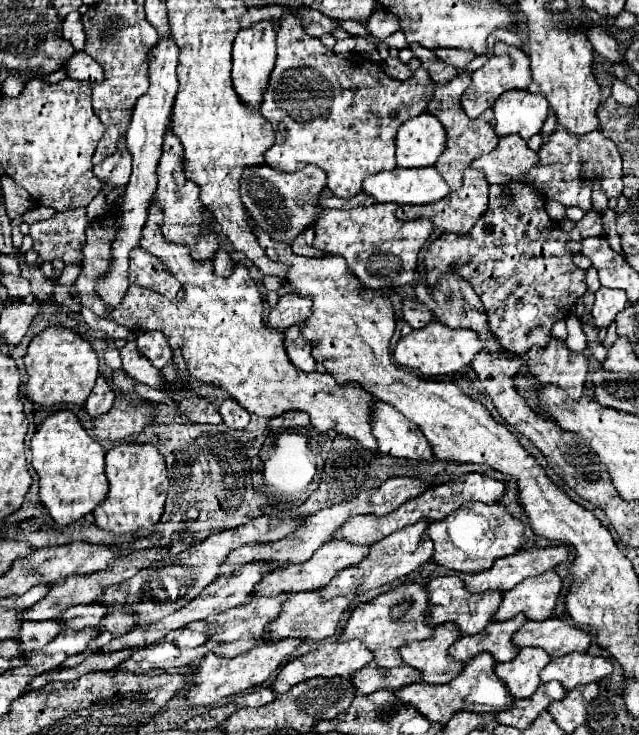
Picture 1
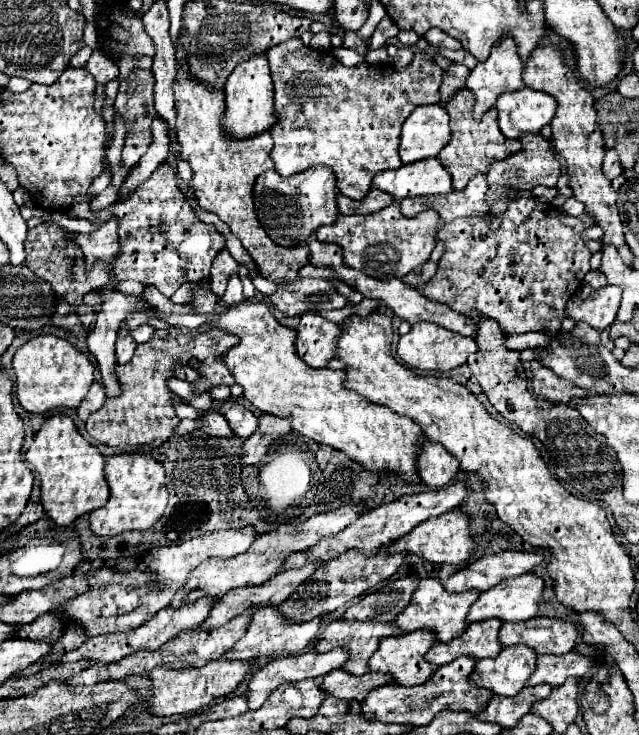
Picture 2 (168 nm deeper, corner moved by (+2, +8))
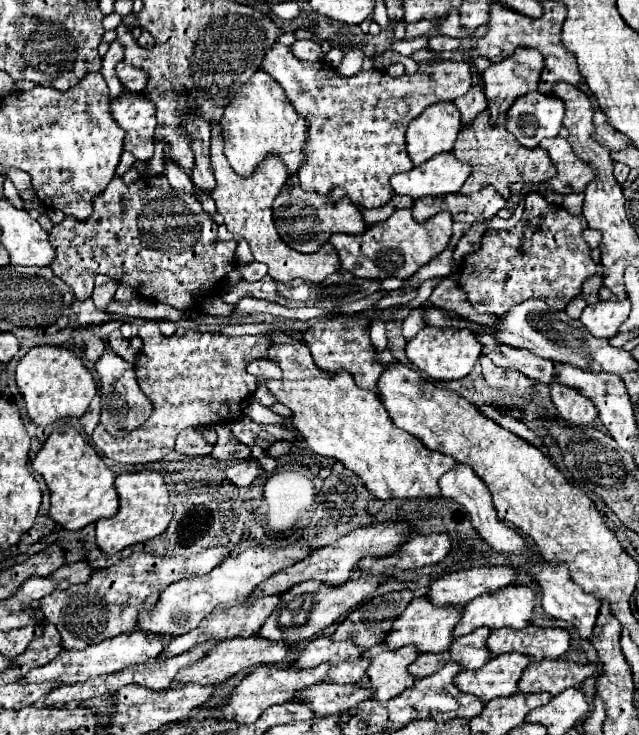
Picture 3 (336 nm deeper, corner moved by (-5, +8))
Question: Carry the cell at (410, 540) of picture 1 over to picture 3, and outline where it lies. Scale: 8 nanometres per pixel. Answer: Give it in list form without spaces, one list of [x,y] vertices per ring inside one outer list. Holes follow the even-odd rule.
[[[362,574],[360,578],[348,580],[346,584],[340,586],[330,586],[320,580],[308,580],[292,586],[276,606],[276,610],[268,616],[264,626],[258,630],[258,636],[264,636],[268,640],[288,640],[288,642],[298,642],[298,640],[310,640],[314,636],[320,636],[324,628],[330,624],[342,620],[346,614],[356,610],[356,606],[370,596],[386,576],[372,576],[372,574]]]

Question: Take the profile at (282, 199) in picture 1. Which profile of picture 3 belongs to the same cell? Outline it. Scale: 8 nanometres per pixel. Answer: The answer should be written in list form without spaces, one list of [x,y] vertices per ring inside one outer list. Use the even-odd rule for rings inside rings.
[[[290,176],[280,190],[280,194],[274,198],[272,206],[274,224],[280,234],[280,238],[294,250],[312,254],[316,252],[334,232],[346,232],[346,234],[360,234],[366,230],[366,224],[358,212],[358,206],[352,204],[348,198],[340,198],[338,202],[330,202],[318,192],[304,192],[298,184],[296,176]]]

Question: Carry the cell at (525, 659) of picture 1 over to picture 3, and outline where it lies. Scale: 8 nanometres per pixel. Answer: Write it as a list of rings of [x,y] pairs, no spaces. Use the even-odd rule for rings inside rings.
[[[518,652],[492,658],[480,670],[462,670],[456,676],[458,690],[476,694],[482,702],[498,696],[512,696],[518,692],[518,682],[530,658]]]

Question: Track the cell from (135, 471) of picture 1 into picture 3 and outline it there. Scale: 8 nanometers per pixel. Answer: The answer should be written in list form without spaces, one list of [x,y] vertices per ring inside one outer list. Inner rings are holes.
[[[156,470],[142,472],[122,472],[116,476],[116,492],[120,496],[120,508],[112,518],[100,518],[96,522],[96,542],[102,552],[116,554],[134,542],[144,542],[160,536],[172,520],[172,502],[164,478]]]

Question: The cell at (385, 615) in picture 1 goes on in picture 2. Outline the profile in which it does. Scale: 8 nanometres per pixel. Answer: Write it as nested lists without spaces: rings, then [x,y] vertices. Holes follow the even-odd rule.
[[[333,620],[325,626],[325,630],[317,636],[313,652],[329,652],[333,648],[345,648],[351,656],[347,664],[343,664],[343,670],[361,676],[369,672],[369,658],[377,650],[379,638],[385,636],[397,636],[403,634],[397,628],[393,628],[393,622],[345,622],[345,620]]]

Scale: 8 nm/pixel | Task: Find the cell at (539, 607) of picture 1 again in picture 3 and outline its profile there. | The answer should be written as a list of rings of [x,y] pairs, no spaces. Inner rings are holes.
[[[510,584],[510,586],[504,586],[488,596],[478,596],[476,600],[472,600],[470,604],[464,606],[464,616],[462,620],[458,622],[458,626],[454,628],[454,636],[462,636],[462,634],[470,634],[472,630],[480,628],[480,626],[486,626],[486,628],[514,628],[514,630],[520,630],[520,628],[526,628],[530,624],[530,616],[532,616],[532,610],[536,606],[536,592],[530,588],[530,586],[516,586],[516,584]]]

